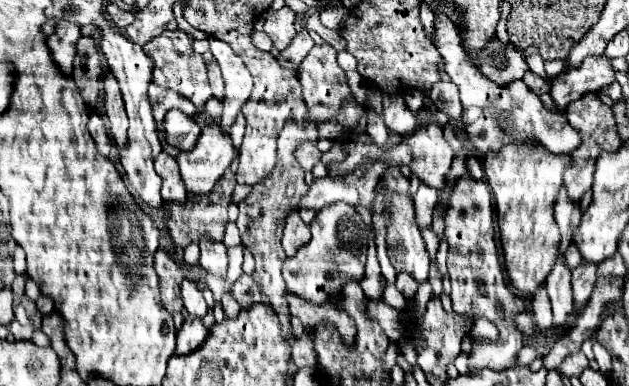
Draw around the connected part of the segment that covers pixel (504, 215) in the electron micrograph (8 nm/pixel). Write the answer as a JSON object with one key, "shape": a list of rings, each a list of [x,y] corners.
{"shape":[[[536,142],[528,144],[510,144],[502,146],[498,154],[492,154],[484,160],[484,174],[496,198],[498,210],[498,230],[500,230],[500,244],[504,252],[504,266],[508,272],[508,282],[514,286],[520,298],[528,300],[536,292],[538,286],[544,284],[550,270],[554,268],[554,258],[558,258],[560,246],[560,230],[554,220],[554,204],[558,200],[558,192],[562,188],[562,172],[572,164],[570,156],[554,156]]]}

